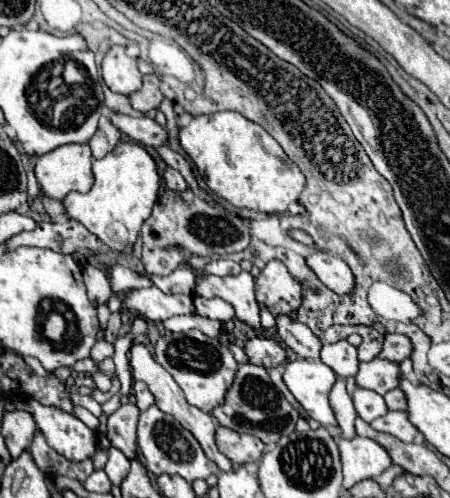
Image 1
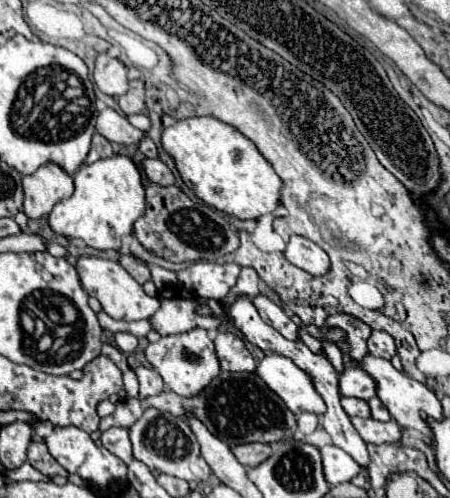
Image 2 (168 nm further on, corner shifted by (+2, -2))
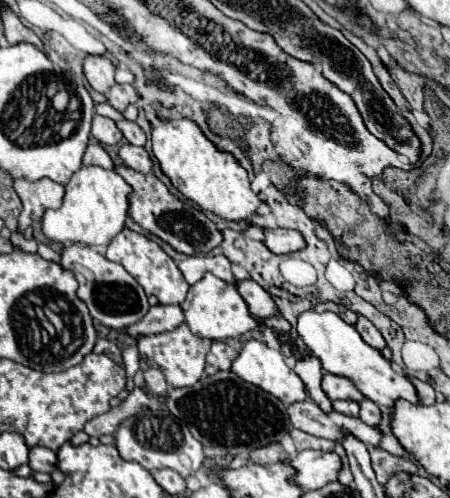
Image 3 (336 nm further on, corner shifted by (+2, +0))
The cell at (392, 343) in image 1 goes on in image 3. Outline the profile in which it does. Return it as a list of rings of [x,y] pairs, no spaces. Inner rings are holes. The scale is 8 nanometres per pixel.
[[[359,318],[357,320],[357,324],[355,324],[355,328],[357,328],[357,332],[361,334],[361,338],[369,344],[369,346],[373,346],[373,348],[377,348],[377,350],[383,350],[387,344],[385,344],[385,338],[381,336],[381,332],[367,320],[367,318]]]

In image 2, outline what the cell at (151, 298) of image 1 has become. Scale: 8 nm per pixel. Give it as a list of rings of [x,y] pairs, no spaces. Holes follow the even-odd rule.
[[[79,256],[75,270],[79,274],[81,286],[89,296],[95,296],[103,312],[107,312],[115,320],[143,320],[151,318],[155,310],[159,310],[159,298],[151,298],[143,292],[143,286],[137,284],[117,262],[113,260],[103,260],[95,256]]]

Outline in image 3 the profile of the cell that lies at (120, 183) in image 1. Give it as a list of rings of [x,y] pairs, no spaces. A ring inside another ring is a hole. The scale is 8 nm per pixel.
[[[81,166],[65,186],[63,206],[43,214],[43,234],[61,244],[83,242],[107,246],[123,228],[129,210],[129,194],[133,188],[115,172],[101,166]]]

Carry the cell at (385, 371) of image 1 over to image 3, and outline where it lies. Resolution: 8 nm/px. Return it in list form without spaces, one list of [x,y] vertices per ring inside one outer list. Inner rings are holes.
[[[329,372],[323,374],[323,390],[331,400],[355,400],[355,402],[361,402],[365,398],[349,378],[329,374]]]

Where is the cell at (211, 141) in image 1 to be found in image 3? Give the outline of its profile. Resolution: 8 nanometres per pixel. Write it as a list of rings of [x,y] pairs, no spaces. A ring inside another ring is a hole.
[[[181,118],[163,122],[153,128],[151,142],[153,154],[161,162],[163,172],[171,178],[173,186],[201,208],[225,220],[247,220],[263,204],[251,190],[247,170],[239,164],[239,160],[231,152],[219,150],[217,144],[211,142],[193,120]]]

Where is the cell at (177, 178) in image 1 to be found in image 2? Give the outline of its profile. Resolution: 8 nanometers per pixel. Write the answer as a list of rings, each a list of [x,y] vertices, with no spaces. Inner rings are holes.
[[[143,158],[141,160],[141,168],[145,172],[145,176],[155,182],[155,184],[161,184],[161,186],[171,186],[175,184],[175,178],[171,174],[171,170],[157,158]]]

